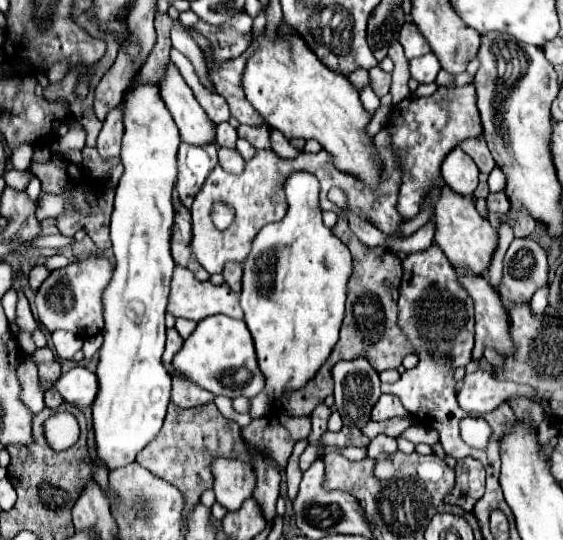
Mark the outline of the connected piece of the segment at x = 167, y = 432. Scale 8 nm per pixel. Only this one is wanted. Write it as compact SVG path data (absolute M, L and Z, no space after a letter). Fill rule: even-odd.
M214 402L194 408L178 408L176 404L168 406L168 414L164 420L164 426L156 440L148 444L138 456L136 462L156 476L164 478L166 482L180 488L180 492L186 498L184 514L200 500L200 494L208 488L212 488L212 474L210 464L214 458L236 458L248 462L248 450L240 436L240 426L234 420L228 420L220 414ZM220 432L222 432L222 452L220 452Z

